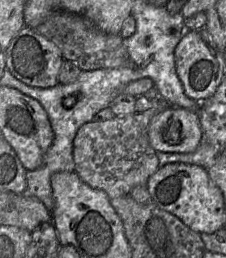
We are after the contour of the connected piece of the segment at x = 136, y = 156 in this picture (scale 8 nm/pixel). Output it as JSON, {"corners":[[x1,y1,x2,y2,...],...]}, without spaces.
{"corners":[[158,99,157,106,144,112,92,121,79,128,73,141,74,171,86,184,103,190,110,199,130,195,135,187,147,184,149,177,160,168,156,151,148,140,149,123,158,112,170,106]]}

